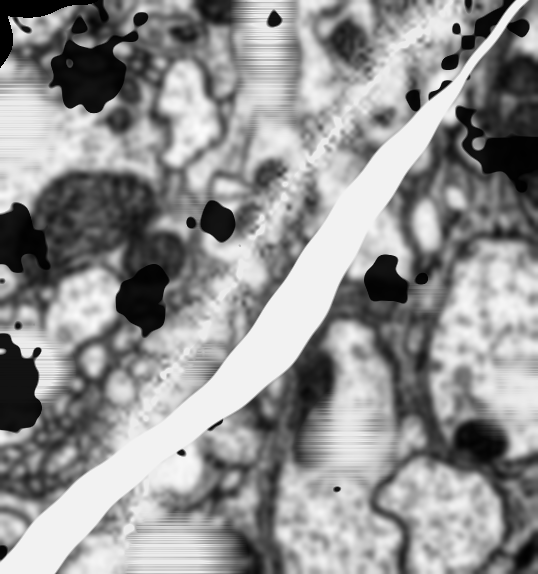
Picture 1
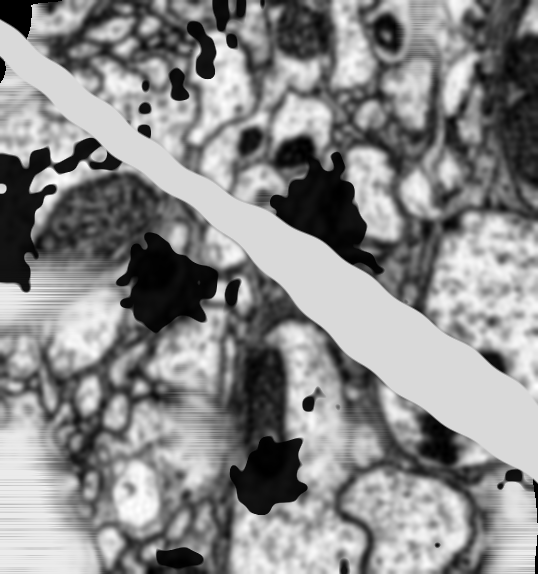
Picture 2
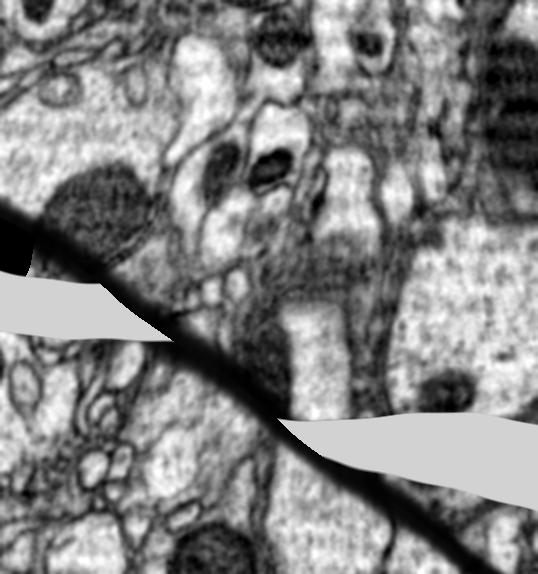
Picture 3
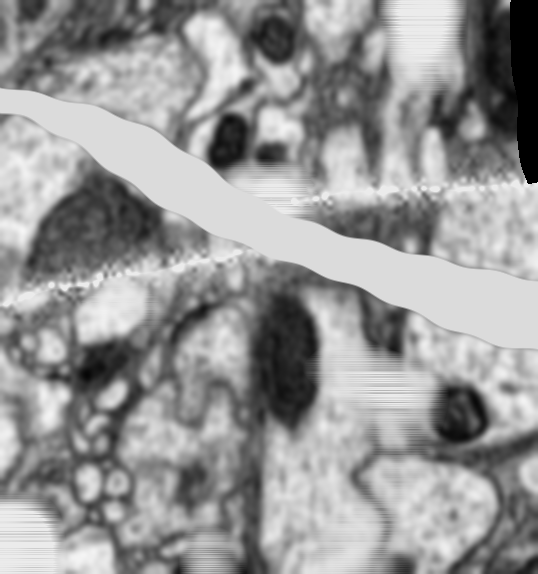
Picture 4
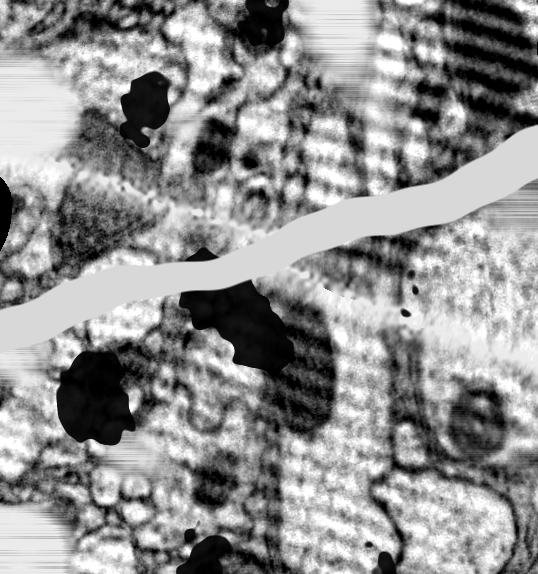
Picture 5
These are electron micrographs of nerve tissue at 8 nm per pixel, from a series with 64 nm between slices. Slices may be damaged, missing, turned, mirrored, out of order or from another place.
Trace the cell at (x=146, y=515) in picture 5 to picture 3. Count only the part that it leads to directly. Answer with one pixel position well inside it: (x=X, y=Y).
(x=114, y=493)

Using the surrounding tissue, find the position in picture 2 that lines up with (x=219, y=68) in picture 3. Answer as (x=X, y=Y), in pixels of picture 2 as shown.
(x=243, y=58)

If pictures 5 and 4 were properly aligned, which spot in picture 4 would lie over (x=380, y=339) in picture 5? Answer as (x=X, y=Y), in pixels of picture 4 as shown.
(x=361, y=328)

